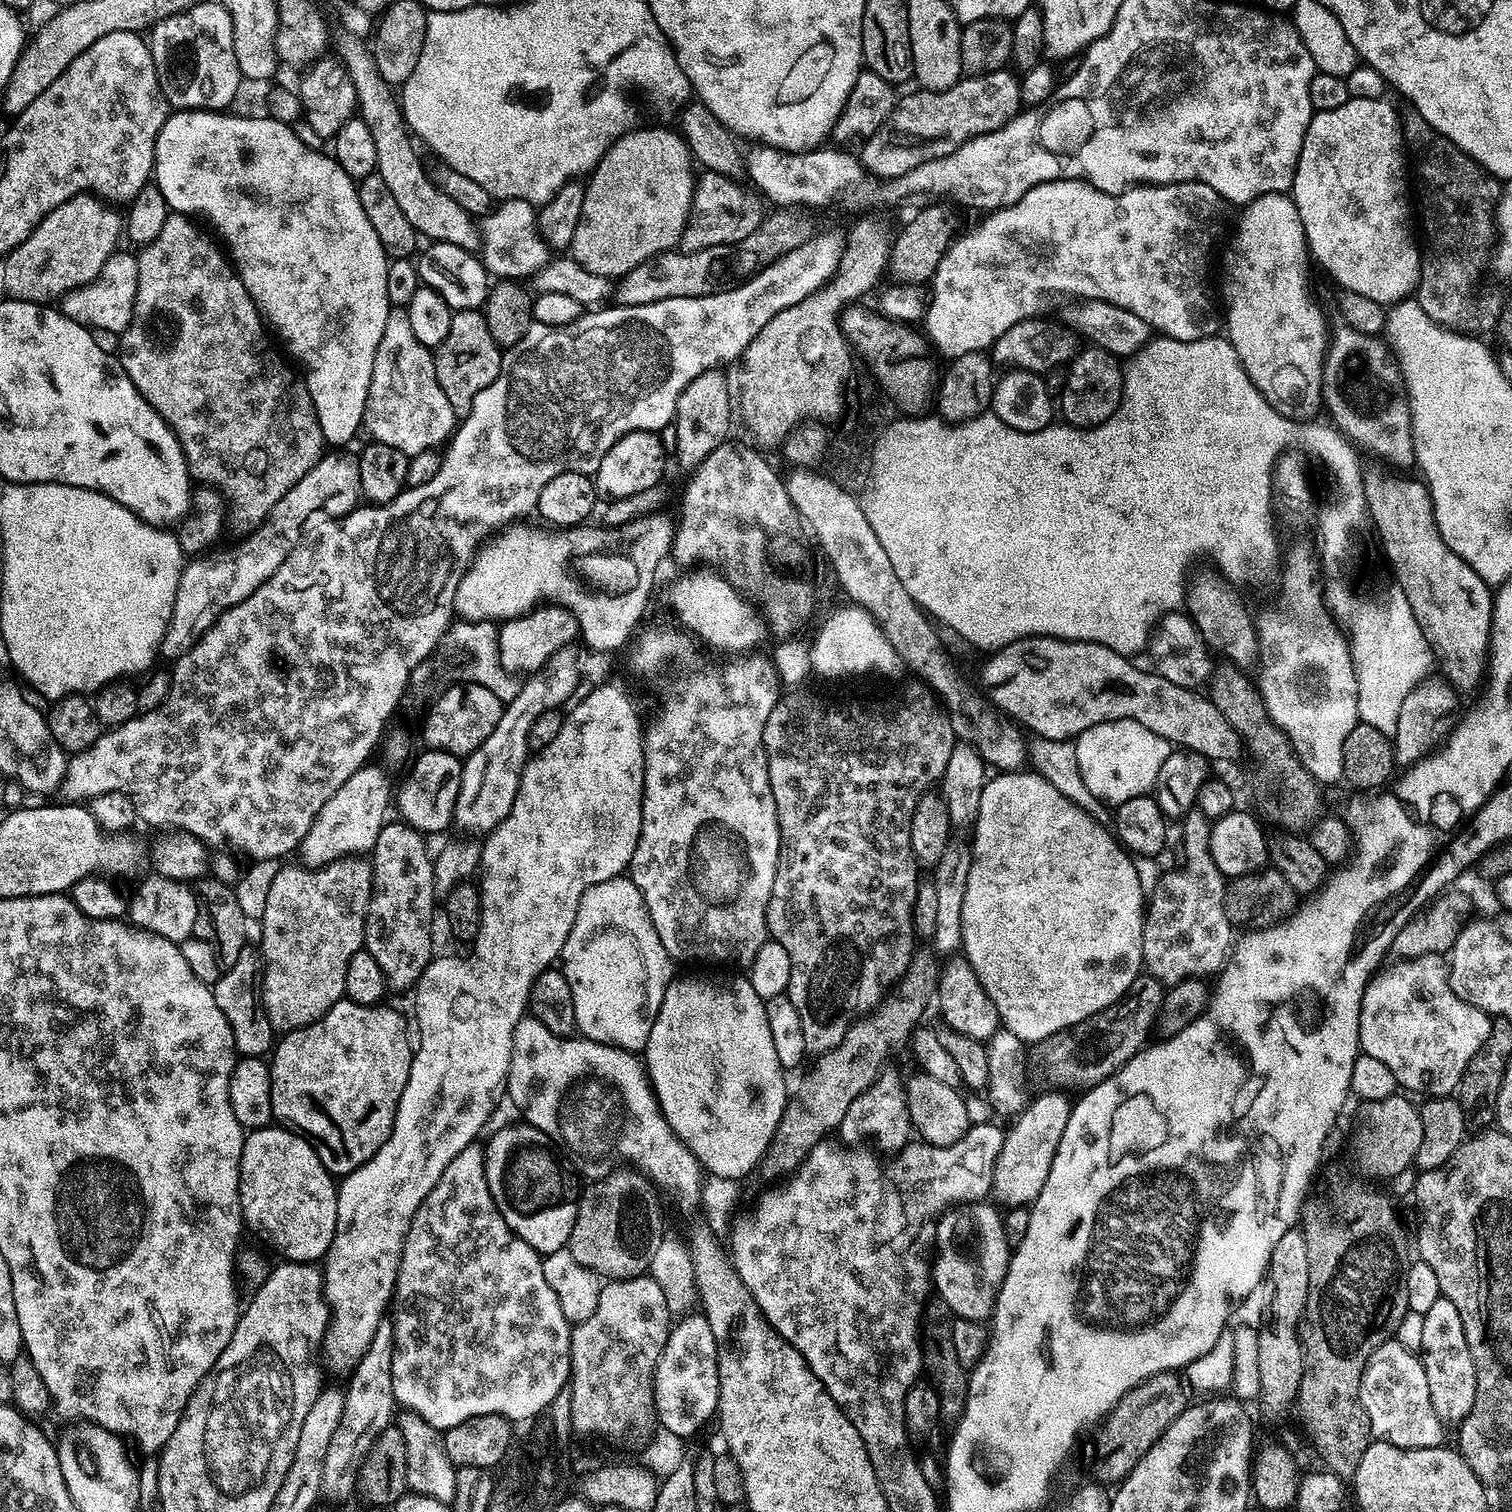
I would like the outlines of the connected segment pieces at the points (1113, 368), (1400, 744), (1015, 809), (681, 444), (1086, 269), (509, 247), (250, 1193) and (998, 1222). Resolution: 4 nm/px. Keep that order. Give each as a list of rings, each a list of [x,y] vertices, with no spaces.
[[[1095,346],[1077,351],[1067,365],[1068,377],[1058,395],[1058,408],[1064,411],[1063,419],[1074,428],[1094,428],[1106,422],[1120,408],[1124,393],[1124,368],[1117,357]]]
[[[1443,678],[1424,680],[1406,696],[1402,710],[1398,710],[1396,735],[1391,737],[1392,747],[1396,749],[1397,765],[1416,765],[1425,757],[1433,755],[1447,741],[1458,723],[1456,711],[1460,708],[1459,699],[1461,697],[1456,689]]]
[[[1017,770],[996,774],[996,777],[992,776],[985,783],[971,836],[972,865],[970,878],[966,878],[966,899],[962,902],[962,955],[970,962],[970,966],[974,966],[978,982],[982,982],[986,994],[990,994],[990,1002],[994,1002],[998,1010],[1001,1025],[1022,1041],[1044,1042],[1049,1036],[1072,1028],[1127,996],[1132,983],[1141,976],[1144,968],[1142,938],[1146,894],[1138,880],[1133,857],[1125,851],[1113,833],[1086,815],[1070,798],[1060,794],[1042,775],[1030,770]]]
[[[723,371],[704,372],[682,392],[676,407],[677,448],[674,458],[684,468],[695,469],[718,445],[729,439],[728,427],[734,416],[734,400],[728,397],[728,380]]]
[[[1051,180],[1045,184],[1039,184],[1031,188],[1027,194],[1023,196],[1016,204],[1011,204],[1005,208],[997,208],[995,210],[989,211],[988,216],[984,221],[981,222],[977,228],[972,228],[968,233],[965,231],[963,234],[957,235],[956,239],[953,240],[950,247],[948,247],[948,252],[942,258],[942,262],[938,262],[936,267],[936,273],[932,275],[930,281],[930,289],[932,288],[932,296],[927,297],[926,307],[924,309],[924,315],[922,317],[922,325],[928,331],[927,339],[930,341],[932,339],[932,344],[941,352],[942,355],[948,356],[949,361],[957,360],[959,356],[964,354],[974,354],[975,352],[987,353],[991,349],[992,345],[995,344],[998,338],[1002,338],[1002,334],[1006,334],[1012,326],[1018,326],[1023,320],[1030,320],[1041,315],[1040,312],[1044,308],[1044,296],[1077,296],[1080,302],[1089,302],[1091,300],[1101,300],[1107,304],[1113,304],[1114,306],[1122,306],[1122,310],[1130,310],[1130,314],[1136,315],[1138,318],[1142,318],[1142,322],[1146,322],[1151,326],[1153,333],[1159,334],[1161,337],[1167,338],[1169,340],[1181,340],[1182,342],[1194,342],[1195,340],[1201,340],[1207,336],[1217,335],[1222,328],[1222,312],[1216,309],[1216,300],[1212,297],[1212,288],[1208,285],[1208,259],[1212,256],[1212,247],[1216,244],[1216,239],[1224,232],[1224,208],[1226,209],[1226,202],[1223,198],[1218,195],[1214,190],[1210,190],[1210,186],[1205,184],[1199,184],[1198,181],[1194,182],[1182,182],[1181,184],[1146,184],[1143,186],[1129,186],[1124,189],[1123,192],[1118,193],[1117,196],[1111,196],[1106,194],[1102,190],[1097,188],[1092,188],[1088,184],[1085,184],[1083,180]]]
[[[525,200],[503,201],[482,220],[482,261],[493,277],[519,281],[522,277],[535,277],[550,261],[550,245],[544,239],[538,223],[538,212]]]
[[[279,1126],[254,1129],[245,1135],[240,1163],[240,1212],[244,1215],[247,1231],[257,1232],[285,1261],[311,1264],[327,1257],[328,1247],[336,1237],[337,1187],[332,1173],[322,1166],[322,1158],[318,1158],[305,1136]]]
[[[956,1202],[947,1210],[940,1213],[936,1221],[934,1249],[936,1257],[930,1260],[930,1280],[934,1292],[939,1299],[946,1302],[949,1313],[961,1320],[987,1321],[996,1304],[996,1290],[1004,1281],[1008,1269],[1010,1245],[1004,1229],[1004,1217],[998,1211],[997,1205],[989,1202]]]

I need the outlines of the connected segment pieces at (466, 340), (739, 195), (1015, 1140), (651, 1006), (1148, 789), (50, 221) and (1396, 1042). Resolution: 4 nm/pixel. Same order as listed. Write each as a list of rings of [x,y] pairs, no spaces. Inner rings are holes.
[[[453,311],[450,322],[450,334],[446,334],[446,342],[435,349],[436,377],[438,386],[442,386],[442,394],[450,402],[454,414],[458,418],[470,414],[470,406],[474,406],[474,398],[490,386],[500,376],[502,349],[496,344],[487,325],[485,313],[475,311]]]
[[[705,171],[703,175],[699,177],[696,185],[688,225],[684,228],[678,245],[681,252],[698,252],[723,244],[739,246],[744,238],[758,229],[766,215],[766,204],[760,192],[748,186],[743,188],[740,182],[731,176],[709,171]]]
[[[1044,1092],[1041,1096],[1033,1095],[1020,1114],[1011,1121],[1012,1129],[1005,1136],[1003,1133],[992,1175],[994,1196],[997,1196],[995,1199],[1001,1205],[1004,1203],[1004,1206],[1028,1206],[1038,1198],[1042,1186],[1046,1186],[1050,1166],[1054,1162],[1054,1154],[1058,1150],[1058,1142],[1062,1142],[1062,1130],[1066,1130],[1066,1122],[1070,1122],[1072,1105],[1073,1101],[1067,1100],[1060,1092]]]
[[[617,878],[588,888],[562,953],[562,971],[566,982],[570,982],[570,994],[574,994],[574,1018],[581,1037],[599,1044],[613,1044],[628,1052],[643,1050],[650,1038],[650,1026],[658,1018],[666,986],[674,978],[672,967],[674,961],[666,946],[662,946],[646,902],[635,886],[630,886],[627,879]]]
[[[1115,720],[1090,726],[1090,730],[1075,737],[1074,745],[1077,764],[1086,786],[1091,794],[1108,806],[1149,795],[1156,787],[1158,770],[1162,770],[1162,762],[1166,762],[1170,751],[1167,740],[1136,720]]]
[[[81,194],[71,196],[62,206],[58,206],[37,226],[25,240],[3,257],[4,260],[4,288],[9,297],[14,300],[33,300],[41,306],[51,305],[59,301],[68,293],[82,288],[97,280],[106,262],[115,255],[121,247],[120,236],[125,235],[126,220],[111,208],[111,203],[105,202],[96,194]]]
[[[1423,956],[1395,963],[1392,969],[1369,981],[1360,1003],[1360,1050],[1378,1058],[1393,1071],[1397,1085],[1409,1093],[1421,1092],[1421,1097],[1452,1096],[1460,1087],[1470,1058],[1478,1054],[1482,1042],[1490,1034],[1492,1020],[1488,1013],[1458,998],[1448,981],[1449,965],[1444,956]]]

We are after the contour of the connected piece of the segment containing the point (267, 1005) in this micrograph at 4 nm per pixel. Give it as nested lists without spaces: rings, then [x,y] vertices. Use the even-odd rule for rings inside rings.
[[[357,854],[343,856],[320,868],[310,868],[300,862],[288,864],[273,874],[264,896],[258,947],[264,954],[264,1009],[277,1033],[310,1026],[345,999],[346,968],[354,954],[364,948],[366,918],[372,901],[372,872],[371,859]]]

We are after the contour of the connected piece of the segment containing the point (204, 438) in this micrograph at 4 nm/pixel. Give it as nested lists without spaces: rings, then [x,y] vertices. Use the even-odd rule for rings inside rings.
[[[169,214],[166,218],[166,226],[162,226],[162,234],[158,234],[153,244],[145,244],[139,249],[136,315],[133,316],[127,330],[119,337],[118,359],[126,370],[130,382],[138,386],[142,398],[146,398],[146,402],[150,402],[154,411],[171,426],[172,433],[176,435],[182,446],[193,481],[215,488],[230,505],[231,515],[233,512],[242,523],[259,526],[268,519],[270,510],[274,510],[282,494],[286,494],[286,490],[290,490],[290,486],[294,486],[294,482],[298,482],[298,478],[306,475],[319,462],[321,456],[325,455],[326,441],[316,413],[312,411],[308,385],[299,375],[295,376],[292,373],[293,365],[287,359],[284,361],[280,357],[279,350],[272,345],[273,337],[266,331],[266,324],[260,315],[260,310],[250,298],[246,286],[240,280],[240,275],[230,263],[229,257],[218,247],[217,241],[211,235],[209,236],[189,217],[183,214]]]

